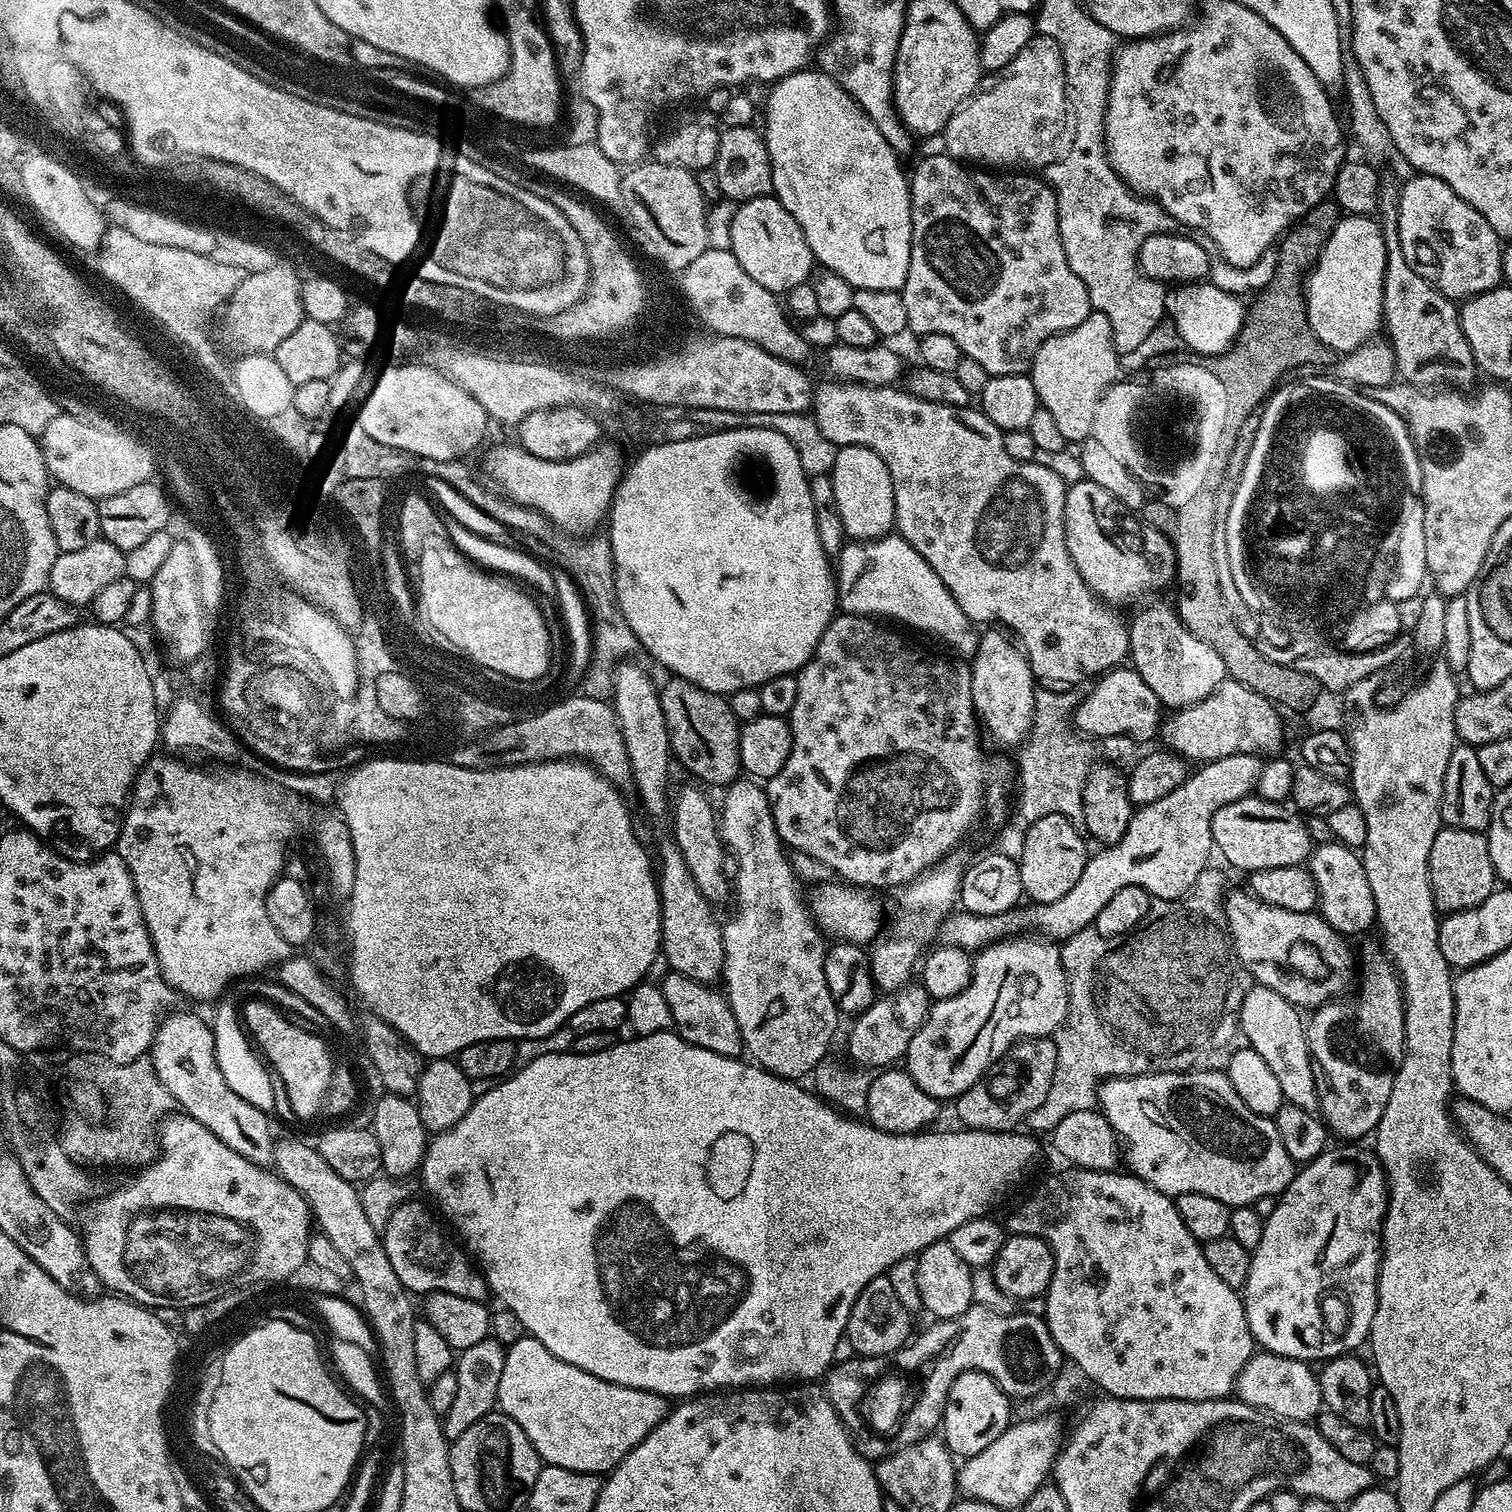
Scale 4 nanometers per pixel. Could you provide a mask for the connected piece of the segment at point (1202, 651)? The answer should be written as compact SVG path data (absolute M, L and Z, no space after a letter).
M1148 604L1135 609L1136 617L1128 624L1128 654L1131 667L1154 690L1165 709L1175 710L1197 704L1206 698L1226 678L1222 658L1210 650L1202 638L1190 634L1180 620L1175 607L1168 604Z

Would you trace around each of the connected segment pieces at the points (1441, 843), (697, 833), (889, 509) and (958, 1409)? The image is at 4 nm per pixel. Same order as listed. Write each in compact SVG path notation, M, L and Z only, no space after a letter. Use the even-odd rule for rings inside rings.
M1441 827L1430 848L1430 884L1437 909L1447 914L1478 906L1495 891L1496 883L1487 837L1481 832Z
M703 787L684 788L674 796L674 811L672 816L671 839L676 841L678 850L682 850L682 859L694 877L698 890L714 906L729 903L734 892L733 881L722 870L722 858L726 854L723 840L720 839L720 826L718 823L718 812L708 801L708 796ZM704 791L704 792L703 792ZM676 808L676 813L675 812Z
M853 444L837 447L837 458L830 475L834 486L834 502L838 506L838 514L842 514L845 537L856 542L877 540L879 536L887 536L893 531L896 522L894 482L890 482L890 470L886 470L886 462L882 462L874 450Z
M963 1372L954 1378L954 1386L950 1386L950 1394L946 1394L944 1418L942 1421L942 1439L949 1452L956 1458L967 1458L974 1454L982 1454L994 1438L998 1438L1013 1423L1013 1401L990 1378L990 1374L981 1372Z

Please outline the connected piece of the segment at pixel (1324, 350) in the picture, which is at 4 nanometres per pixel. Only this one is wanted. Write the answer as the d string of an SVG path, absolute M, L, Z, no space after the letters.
M1323 200L1314 205L1303 220L1285 233L1285 236L1279 241L1277 253L1277 265L1274 278L1268 283L1267 287L1256 298L1258 299L1247 309L1242 330L1239 332L1239 338L1221 355L1205 356L1205 368L1209 370L1211 387L1215 391L1224 390L1224 384L1268 384L1272 391L1284 374L1290 370L1312 364L1314 366L1326 366L1332 368L1339 359L1339 353L1326 346L1313 327L1310 326L1307 314L1307 301L1304 295L1304 275L1311 271L1312 265L1316 263L1320 256L1321 249L1329 240L1330 234L1336 229L1337 222L1340 219L1340 211L1335 201Z

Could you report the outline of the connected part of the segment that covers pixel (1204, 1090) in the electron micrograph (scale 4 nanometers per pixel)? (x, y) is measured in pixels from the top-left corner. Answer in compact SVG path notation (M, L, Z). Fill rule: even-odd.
M1223 1071L1113 1076L1099 1085L1098 1108L1122 1141L1122 1160L1127 1171L1167 1196L1206 1194L1234 1209L1255 1206L1258 1198L1279 1197L1292 1181L1294 1162L1286 1154L1282 1138L1278 1138L1275 1119L1254 1114L1234 1094L1234 1086L1230 1086Z

